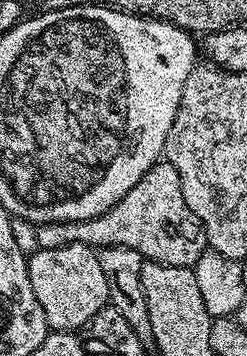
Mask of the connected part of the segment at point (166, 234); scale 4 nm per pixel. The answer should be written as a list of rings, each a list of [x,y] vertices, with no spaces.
[[[159,161],[143,177],[123,201],[111,205],[107,213],[96,219],[83,221],[59,221],[58,223],[42,223],[37,227],[37,245],[40,249],[59,249],[59,245],[87,245],[94,249],[121,245],[127,249],[135,249],[150,263],[175,265],[176,267],[194,268],[201,254],[207,250],[205,230],[191,213],[187,201],[183,197],[183,189],[179,185],[179,173],[175,173],[175,165],[167,161]]]

